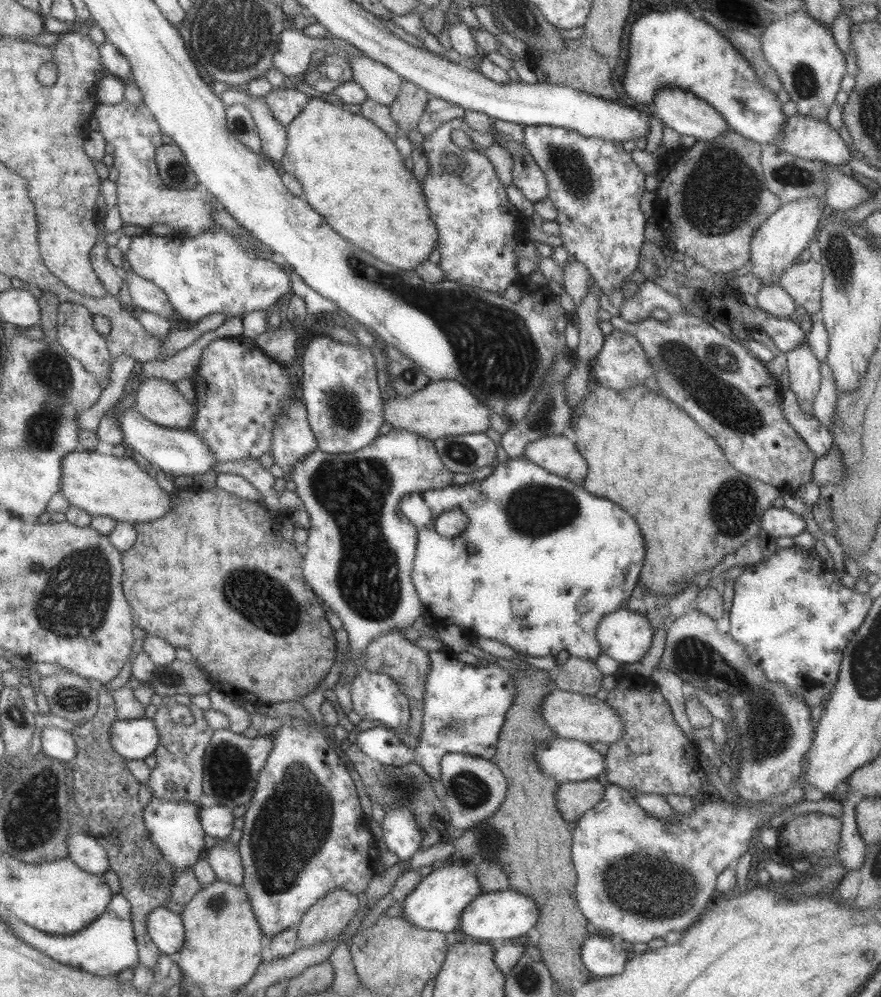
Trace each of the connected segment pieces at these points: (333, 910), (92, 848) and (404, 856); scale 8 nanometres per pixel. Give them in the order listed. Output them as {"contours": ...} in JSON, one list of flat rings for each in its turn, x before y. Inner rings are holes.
{"contours":[[[342,888,332,890,327,896,316,900,296,925,301,946,313,946,338,937,357,913,358,898]],[[71,830,65,839,67,856,81,871,91,875,103,875,109,870,108,856,102,846,89,834]],[[391,806,385,810,383,821,379,824,386,850,396,854,399,861,409,861,415,851,420,849,423,836,409,810]]]}

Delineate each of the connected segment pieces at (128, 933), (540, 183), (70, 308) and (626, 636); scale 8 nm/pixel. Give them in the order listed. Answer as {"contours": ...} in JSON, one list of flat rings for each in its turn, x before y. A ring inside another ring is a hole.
{"contours":[[[119,892,112,895,105,912,102,912,95,920,92,920,79,932,69,935,45,934,32,925,25,924,12,914,4,910,2,920,11,925,12,932,25,944,48,956,51,960,94,974,95,976,113,976,127,968,138,965,138,952,132,929,129,901]],[[493,132,497,142,511,157,511,182,521,194,532,203,543,200,547,194,547,181,535,164,524,143,514,141,504,132]],[[61,302,58,304,56,320,56,341,59,342,69,356,78,360,82,367,87,372,97,376,97,379,110,372,111,360,105,339,93,329,92,315,84,306,74,302]],[[622,607,601,618,595,636,601,654,633,664,647,654,653,629,643,614]]]}

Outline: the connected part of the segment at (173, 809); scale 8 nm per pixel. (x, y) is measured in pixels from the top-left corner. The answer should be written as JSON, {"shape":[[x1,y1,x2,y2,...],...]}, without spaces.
{"shape":[[151,797,150,802,142,810,142,821,144,822,144,827,148,832,150,841,157,847,157,850,165,858,165,861,173,867,173,873,175,874,183,871,185,867,192,868,197,863,197,860,202,858,200,851,205,850,203,846,205,844,203,841,204,832,197,815,199,808,199,805,193,805,193,803,187,803,185,801,165,801]]}

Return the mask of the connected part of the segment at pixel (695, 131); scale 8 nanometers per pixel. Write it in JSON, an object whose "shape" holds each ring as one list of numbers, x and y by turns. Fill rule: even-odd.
{"shape":[[662,86,653,97,651,109,663,126,672,128,681,136,693,136,696,141,713,140,729,130,722,116,709,103,677,87]]}

